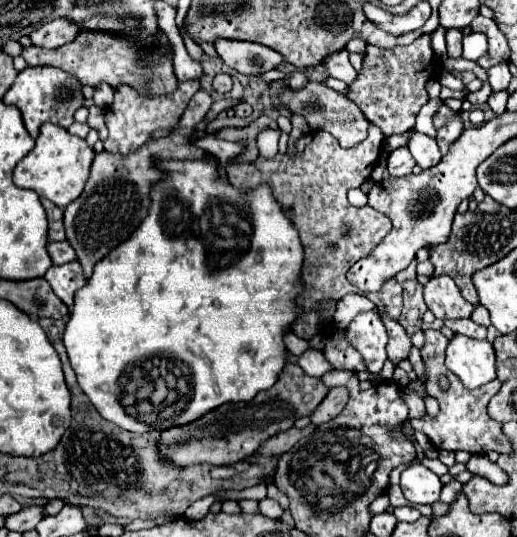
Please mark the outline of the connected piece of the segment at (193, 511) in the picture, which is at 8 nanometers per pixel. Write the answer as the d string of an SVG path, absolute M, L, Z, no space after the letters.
M213 495L206 496L190 505L184 513L184 516L194 521L201 520L209 513L210 507L214 502L224 502L225 500L227 498L217 498Z

